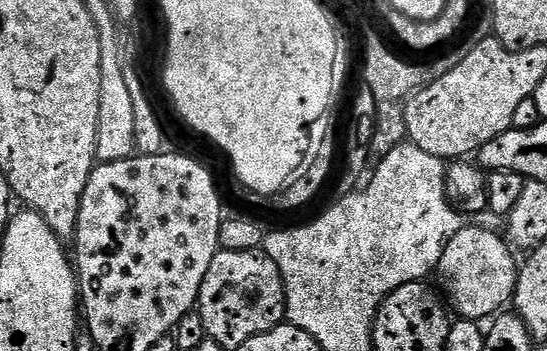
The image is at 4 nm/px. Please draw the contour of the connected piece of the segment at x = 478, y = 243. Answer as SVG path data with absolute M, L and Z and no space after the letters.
M468 224L449 240L441 255L438 270L439 273L442 272L445 281L445 295L461 319L479 322L486 317L489 319L513 299L518 281L518 262L512 256L509 243L500 234L499 236L486 228Z

